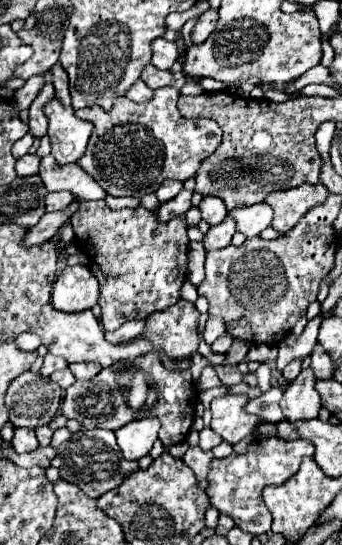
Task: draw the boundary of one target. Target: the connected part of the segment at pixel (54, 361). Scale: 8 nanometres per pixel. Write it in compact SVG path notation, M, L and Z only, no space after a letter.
M46 354L44 356L44 366L42 366L42 370L40 370L40 376L50 376L54 370L62 370L62 368L68 368L68 362L66 360L62 360L60 356L50 356L50 354Z

